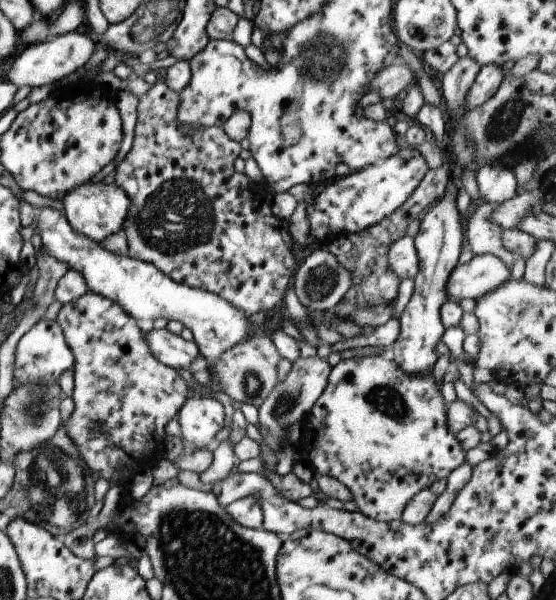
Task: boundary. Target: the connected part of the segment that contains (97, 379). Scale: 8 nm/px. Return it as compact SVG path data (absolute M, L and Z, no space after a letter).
M89 291L86 295L81 298L74 300L73 302L64 304L60 312L58 312L57 324L62 328L62 333L64 334L66 343L68 347L72 350L75 359L74 370L74 394L71 397L74 401L74 412L72 416L67 421L65 426L68 437L75 443L77 447L77 452L84 458L84 461L88 464L88 469L92 470L95 474L95 478L104 478L109 483L110 486L119 484L117 470L123 470L125 472L124 476L132 477L134 473L132 470L141 470L140 462L145 463L144 466L149 464L154 464L159 458L163 456L165 450L165 437L167 436L165 432L166 425L176 413L182 409L182 406L186 402L187 395L187 383L181 378L178 370L168 367L167 365L161 364L149 350L148 344L145 340L145 335L142 330L138 328L136 320L128 315L118 304L115 304L111 299L105 298L101 295L96 295Z

